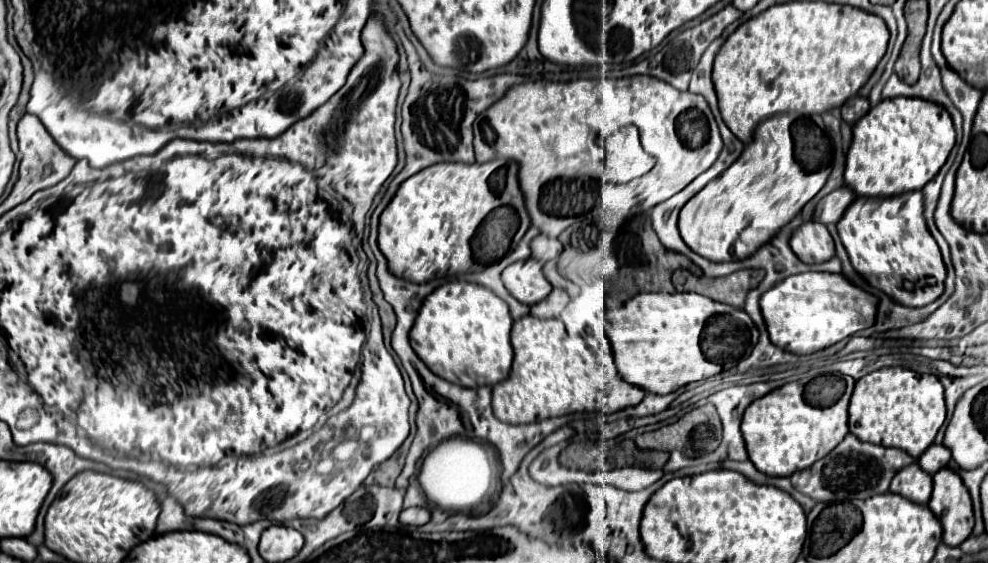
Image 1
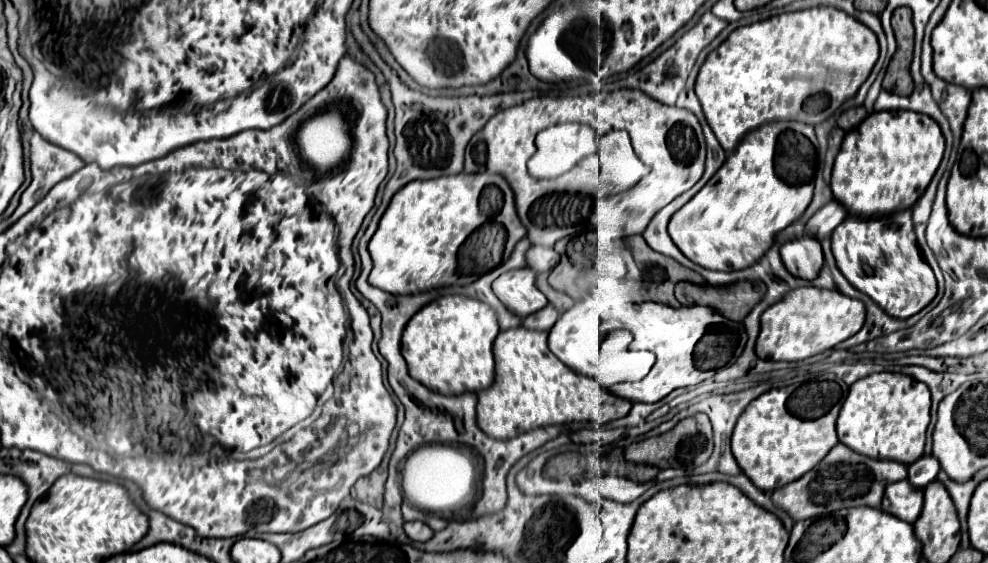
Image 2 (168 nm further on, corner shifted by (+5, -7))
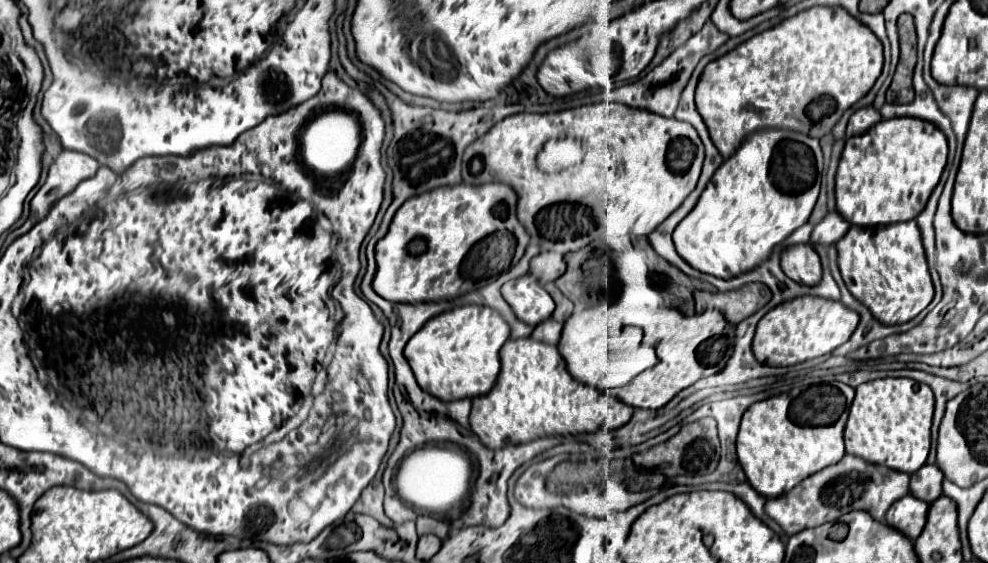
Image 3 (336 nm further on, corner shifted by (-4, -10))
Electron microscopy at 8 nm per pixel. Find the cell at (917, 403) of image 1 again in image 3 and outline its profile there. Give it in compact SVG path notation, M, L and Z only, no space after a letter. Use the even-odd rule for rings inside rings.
M883 378L857 386L845 426L847 452L907 474L917 472L929 456L933 406L931 388L911 378Z

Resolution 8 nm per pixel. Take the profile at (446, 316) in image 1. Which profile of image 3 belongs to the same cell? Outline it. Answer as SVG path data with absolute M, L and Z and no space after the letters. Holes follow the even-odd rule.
M467 304L431 318L405 346L405 358L419 382L431 396L451 402L487 394L501 370L499 350L509 338L509 324L489 308Z

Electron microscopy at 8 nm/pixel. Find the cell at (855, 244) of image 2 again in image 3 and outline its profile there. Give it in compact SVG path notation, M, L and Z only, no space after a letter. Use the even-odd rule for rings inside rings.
M915 220L889 224L889 228L851 226L845 240L837 242L837 250L839 270L849 292L861 300L881 324L903 324L913 320L935 296L921 232Z

